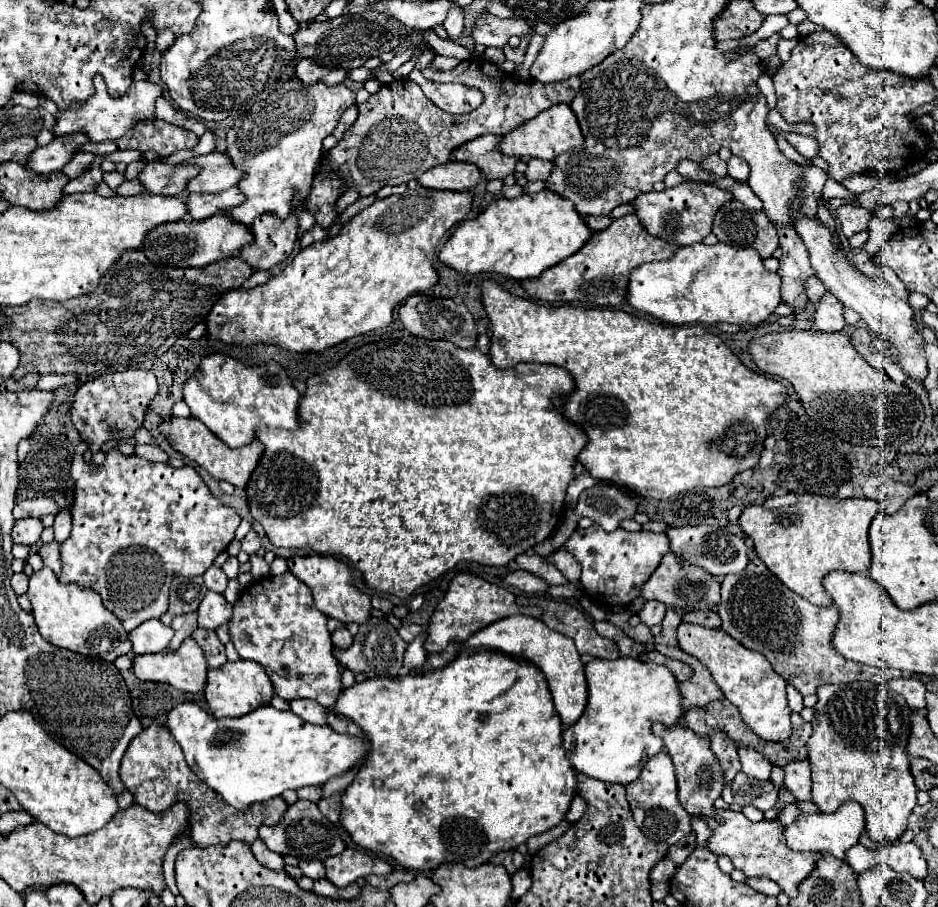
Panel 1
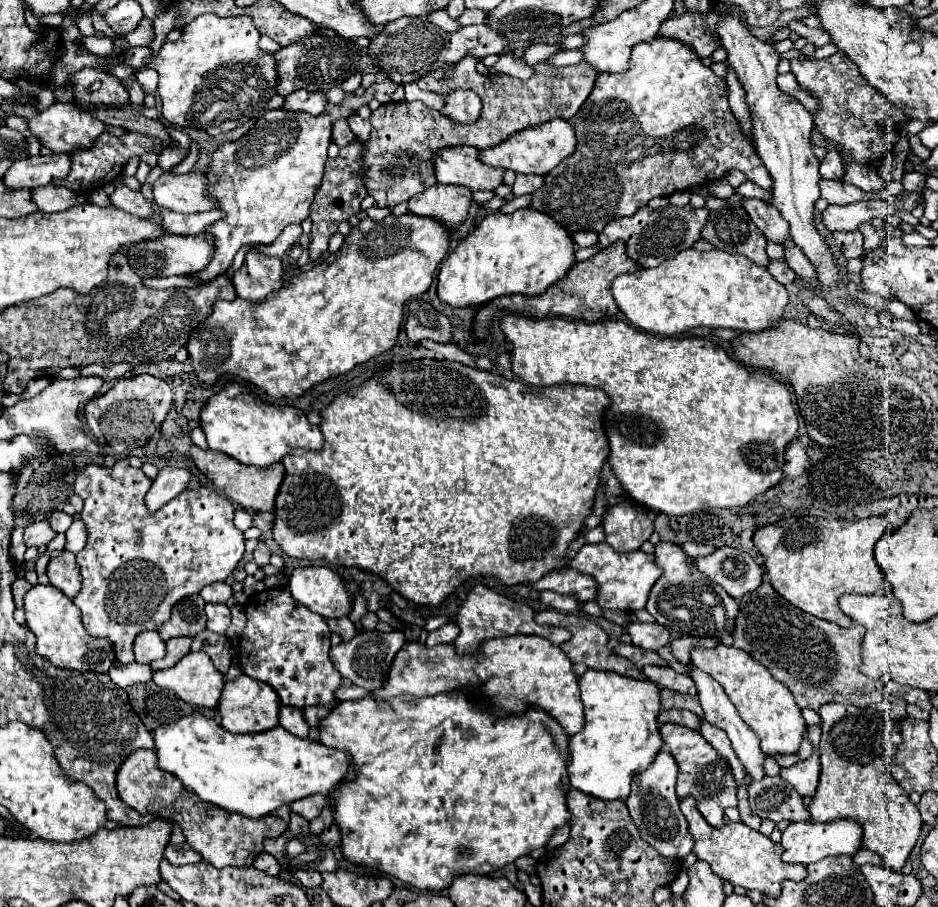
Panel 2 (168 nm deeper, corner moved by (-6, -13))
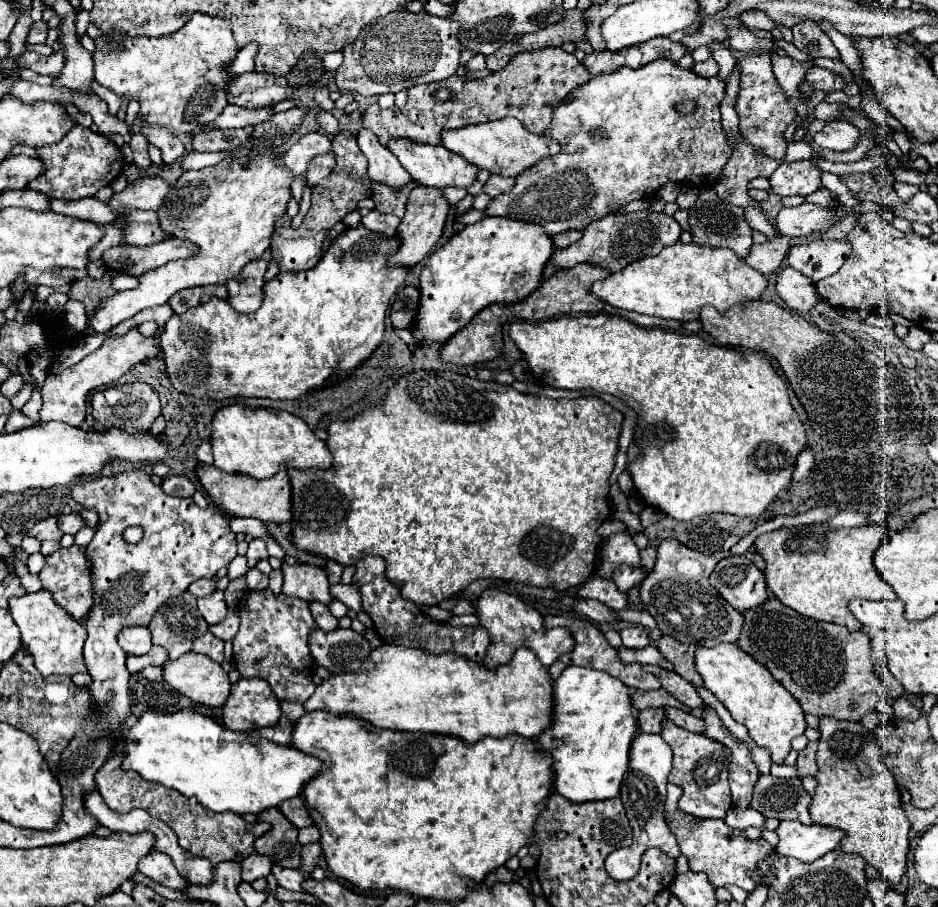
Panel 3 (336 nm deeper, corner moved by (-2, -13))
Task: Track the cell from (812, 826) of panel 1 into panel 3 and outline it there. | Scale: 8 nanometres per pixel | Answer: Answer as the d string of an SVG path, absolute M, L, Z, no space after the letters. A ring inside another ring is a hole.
M781 821L781 825L777 827L777 835L777 855L811 863L823 857L827 851L837 849L845 831L823 825L803 825L799 821Z

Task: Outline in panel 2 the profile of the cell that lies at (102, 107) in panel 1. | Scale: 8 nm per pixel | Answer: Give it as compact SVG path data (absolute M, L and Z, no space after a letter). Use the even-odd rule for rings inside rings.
M55 101L47 109L39 111L35 117L25 117L25 121L27 121L31 135L37 137L41 145L53 149L53 153L67 153L75 147L91 147L93 139L99 137L101 133L105 133L103 121L99 121L93 113L81 111L79 107L75 107L71 103L59 103L59 101Z

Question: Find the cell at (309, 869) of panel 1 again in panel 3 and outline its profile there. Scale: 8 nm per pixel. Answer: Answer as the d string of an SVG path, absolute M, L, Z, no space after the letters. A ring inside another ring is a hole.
M279 865L273 867L273 875L277 883L291 891L303 891L303 873L299 869L281 869Z

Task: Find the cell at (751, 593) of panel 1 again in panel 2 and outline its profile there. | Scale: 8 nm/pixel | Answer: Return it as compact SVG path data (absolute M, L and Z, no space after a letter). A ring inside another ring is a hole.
M765 581L759 591L753 591L751 595L745 595L739 599L739 615L735 621L735 633L733 633L733 645L747 651L755 661L765 665L769 673L787 685L791 693L797 699L797 705L801 709L809 707L817 711L825 703L845 703L845 705L855 705L855 707L869 707L873 703L883 701L885 697L885 685L883 681L871 679L859 671L861 665L861 639L865 635L863 625L853 625L849 629L839 627L837 623L817 619L809 613L803 613L801 609L793 607L787 603L773 587L769 581Z

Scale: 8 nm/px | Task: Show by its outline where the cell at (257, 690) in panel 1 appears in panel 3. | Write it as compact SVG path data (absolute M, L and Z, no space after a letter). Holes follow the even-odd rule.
M239 679L223 705L223 725L233 731L255 731L279 721L279 699L265 679Z

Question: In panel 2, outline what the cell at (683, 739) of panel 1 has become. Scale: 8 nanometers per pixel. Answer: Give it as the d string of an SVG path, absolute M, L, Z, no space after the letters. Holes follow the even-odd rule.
M663 725L661 739L665 743L665 749L675 757L679 765L677 795L691 795L697 801L697 809L707 819L707 823L711 823L711 827L723 827L723 811L727 807L737 807L737 783L733 779L729 763L719 757L719 753L699 735L699 731L687 729L683 725Z

